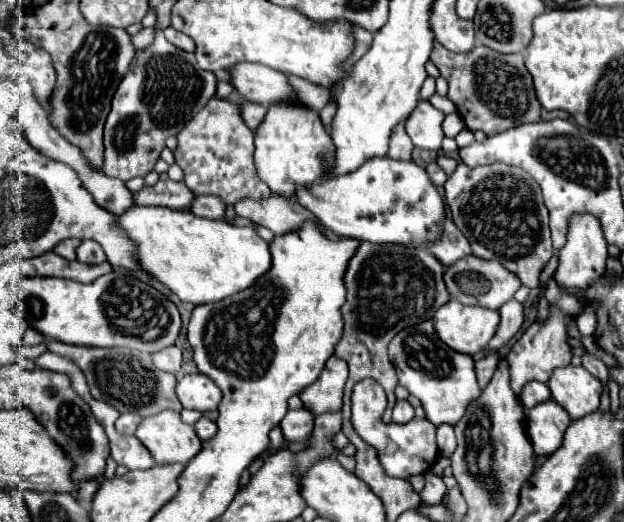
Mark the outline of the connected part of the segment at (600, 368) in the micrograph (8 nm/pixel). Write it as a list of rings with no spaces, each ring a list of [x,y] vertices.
[[[586,352],[586,354],[582,356],[582,366],[584,366],[590,374],[594,374],[596,378],[600,378],[602,384],[608,388],[608,368],[606,368],[606,364],[604,364],[602,360],[598,360],[596,356],[592,356],[590,352]]]

